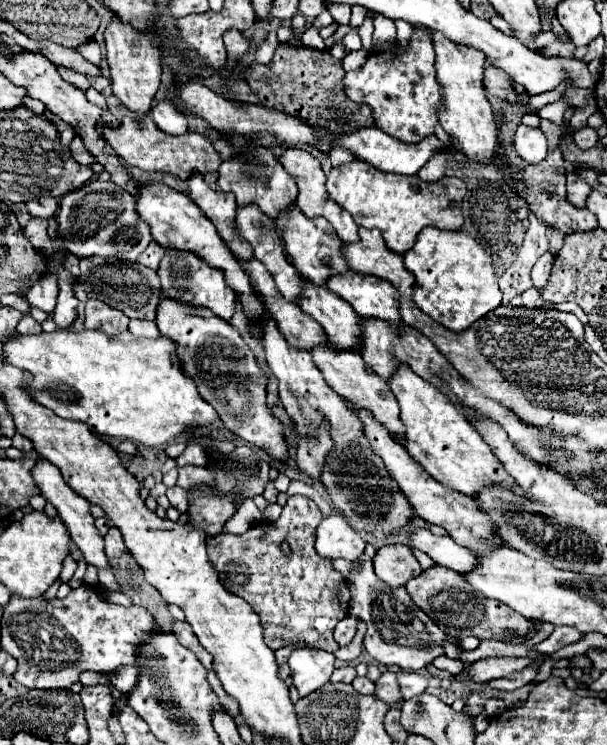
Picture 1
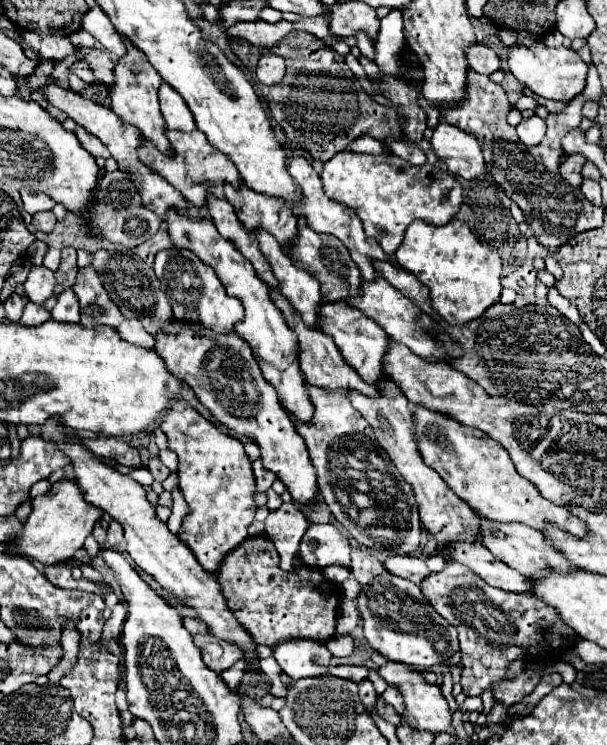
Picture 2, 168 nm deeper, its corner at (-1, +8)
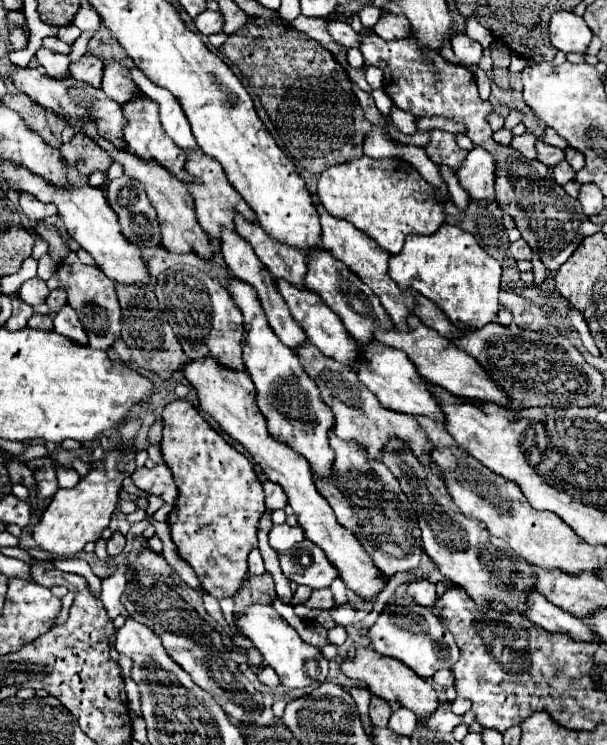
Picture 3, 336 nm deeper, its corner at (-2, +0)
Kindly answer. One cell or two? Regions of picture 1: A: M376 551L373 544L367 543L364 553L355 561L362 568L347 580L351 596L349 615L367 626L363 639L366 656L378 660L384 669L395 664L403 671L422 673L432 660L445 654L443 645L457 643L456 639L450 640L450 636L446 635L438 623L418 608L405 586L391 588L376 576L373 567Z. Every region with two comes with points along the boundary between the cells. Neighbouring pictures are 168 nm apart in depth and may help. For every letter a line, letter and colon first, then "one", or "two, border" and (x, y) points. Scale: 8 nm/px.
A: one

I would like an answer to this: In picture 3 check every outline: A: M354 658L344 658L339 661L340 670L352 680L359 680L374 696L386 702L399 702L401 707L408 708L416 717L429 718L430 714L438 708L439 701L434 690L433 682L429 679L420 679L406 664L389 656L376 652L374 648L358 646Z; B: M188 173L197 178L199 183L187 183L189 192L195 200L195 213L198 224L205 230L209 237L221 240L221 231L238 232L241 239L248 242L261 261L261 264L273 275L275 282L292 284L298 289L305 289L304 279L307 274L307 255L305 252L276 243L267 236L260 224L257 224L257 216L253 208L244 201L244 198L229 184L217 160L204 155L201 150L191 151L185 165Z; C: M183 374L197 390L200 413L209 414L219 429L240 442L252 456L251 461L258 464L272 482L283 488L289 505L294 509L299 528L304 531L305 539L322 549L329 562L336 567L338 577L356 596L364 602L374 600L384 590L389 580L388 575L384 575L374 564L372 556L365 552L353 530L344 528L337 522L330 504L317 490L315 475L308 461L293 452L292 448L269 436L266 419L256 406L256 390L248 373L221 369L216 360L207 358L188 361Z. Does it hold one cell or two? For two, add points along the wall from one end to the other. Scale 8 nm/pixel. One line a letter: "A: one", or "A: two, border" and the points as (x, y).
A: one
B: two, border (256, 223), (248, 222), (238, 213), (234, 217), (235, 230)
C: one

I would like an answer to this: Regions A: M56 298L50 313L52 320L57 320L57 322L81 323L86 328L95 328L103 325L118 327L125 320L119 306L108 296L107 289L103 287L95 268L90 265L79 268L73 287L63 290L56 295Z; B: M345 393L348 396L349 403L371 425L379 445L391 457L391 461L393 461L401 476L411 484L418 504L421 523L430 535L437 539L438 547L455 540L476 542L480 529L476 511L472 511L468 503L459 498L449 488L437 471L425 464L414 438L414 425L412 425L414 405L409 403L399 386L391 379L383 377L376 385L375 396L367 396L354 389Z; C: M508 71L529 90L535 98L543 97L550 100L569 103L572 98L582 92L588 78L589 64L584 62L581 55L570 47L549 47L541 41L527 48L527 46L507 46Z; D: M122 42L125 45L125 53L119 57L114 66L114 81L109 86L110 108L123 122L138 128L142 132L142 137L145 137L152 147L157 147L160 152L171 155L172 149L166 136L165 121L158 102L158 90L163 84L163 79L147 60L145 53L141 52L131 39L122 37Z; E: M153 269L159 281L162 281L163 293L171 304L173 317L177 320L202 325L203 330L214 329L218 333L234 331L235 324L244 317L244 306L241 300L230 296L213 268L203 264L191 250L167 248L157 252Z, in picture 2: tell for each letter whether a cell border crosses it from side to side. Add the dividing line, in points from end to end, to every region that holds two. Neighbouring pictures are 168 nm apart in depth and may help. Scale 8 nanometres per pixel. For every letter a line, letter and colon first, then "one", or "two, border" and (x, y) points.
A: two, border (72, 288), (79, 303), (80, 322)
B: one
C: one
D: one
E: one

